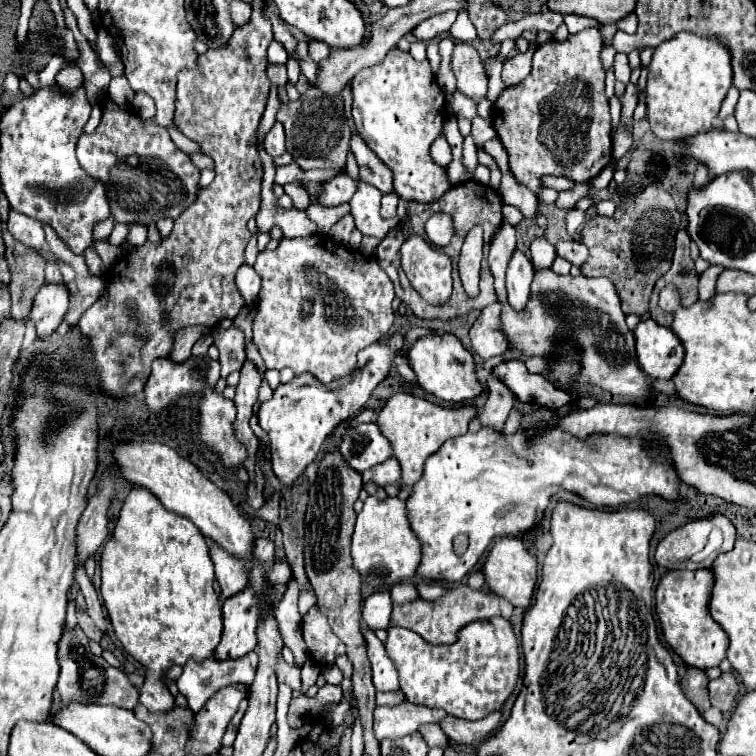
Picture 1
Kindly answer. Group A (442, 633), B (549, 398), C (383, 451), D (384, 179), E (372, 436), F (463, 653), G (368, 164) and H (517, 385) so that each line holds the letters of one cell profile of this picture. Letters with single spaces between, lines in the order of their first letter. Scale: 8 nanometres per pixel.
A
B H
C E
D G
F

